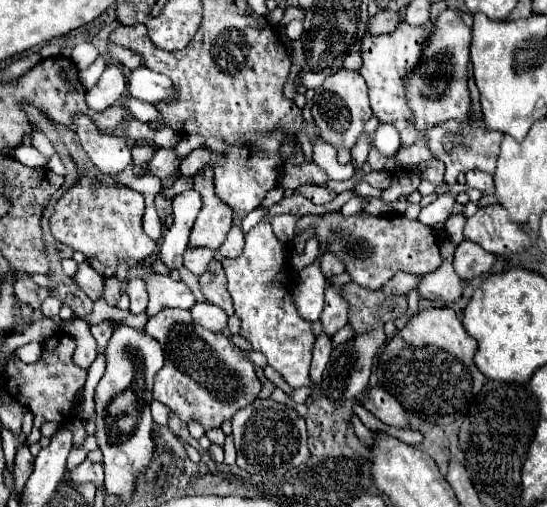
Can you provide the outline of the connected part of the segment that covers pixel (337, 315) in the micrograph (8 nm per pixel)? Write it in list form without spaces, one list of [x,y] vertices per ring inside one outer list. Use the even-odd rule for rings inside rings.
[[[327,287],[325,307],[319,321],[323,323],[323,333],[329,337],[347,325],[347,301],[337,293],[337,287]]]

